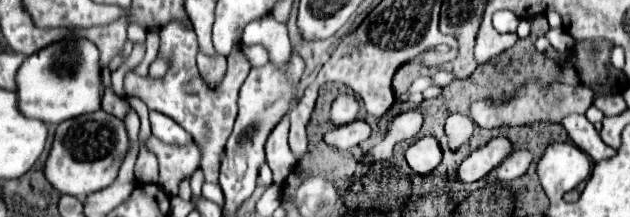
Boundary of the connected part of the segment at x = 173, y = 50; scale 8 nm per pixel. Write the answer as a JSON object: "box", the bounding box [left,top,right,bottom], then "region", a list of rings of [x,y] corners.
{"box":[124,24,250,144],"region":[[[180,24],[164,26],[160,36],[160,54],[170,62],[168,72],[158,80],[158,78],[140,76],[134,70],[128,70],[124,76],[124,88],[130,96],[144,100],[150,110],[158,110],[170,116],[172,120],[176,120],[184,130],[192,134],[194,140],[202,140],[200,136],[204,134],[206,126],[212,126],[212,128],[218,128],[218,138],[210,138],[210,140],[216,144],[224,144],[224,140],[228,138],[228,132],[232,132],[232,126],[238,114],[238,90],[250,72],[250,64],[242,54],[242,46],[238,44],[228,56],[230,60],[228,62],[228,94],[212,92],[198,74],[196,46],[190,40],[192,38],[180,38]]]}

